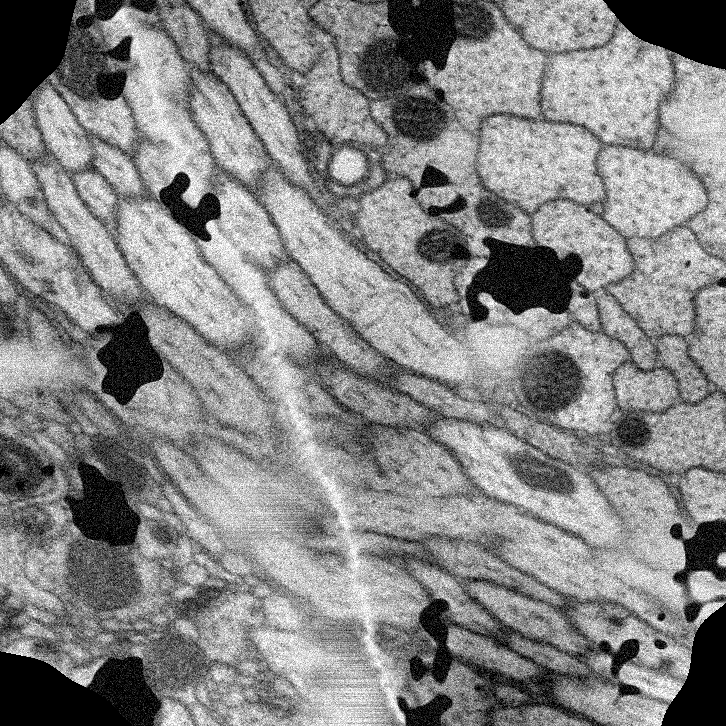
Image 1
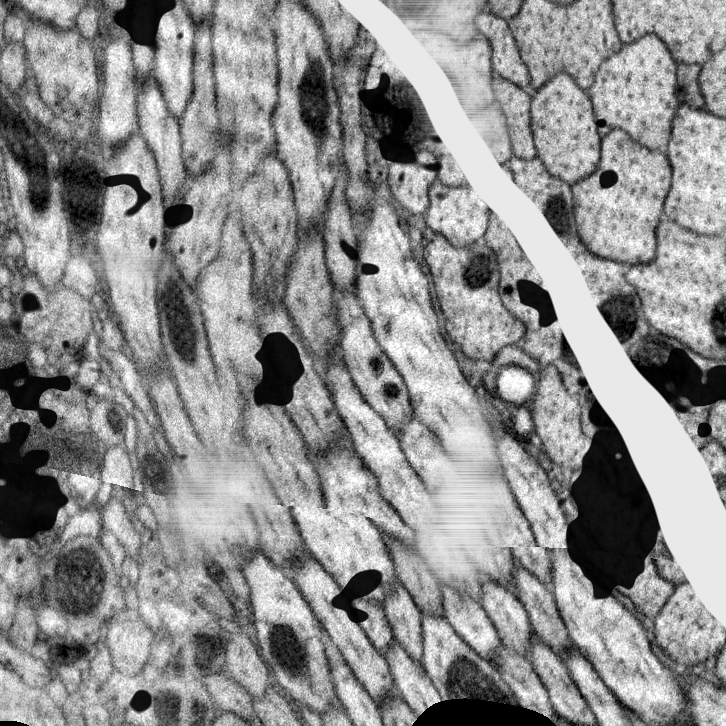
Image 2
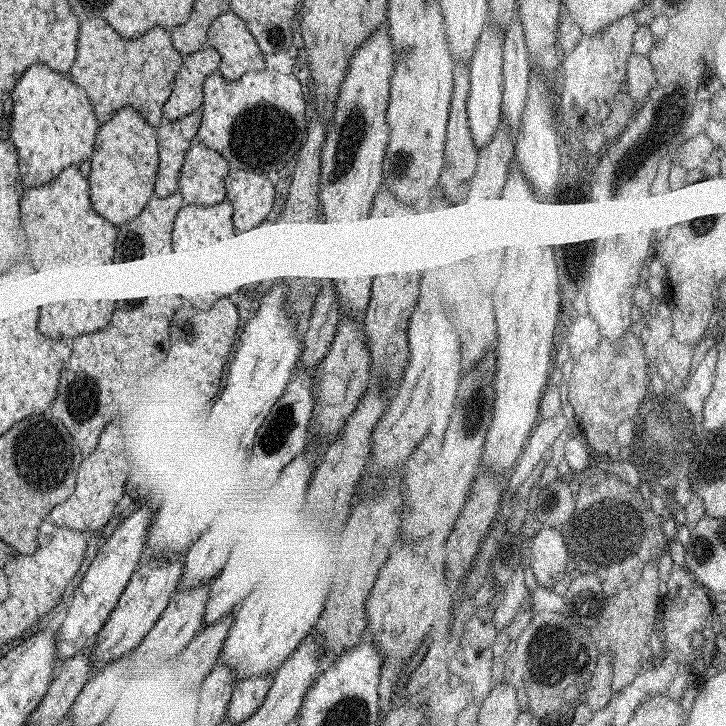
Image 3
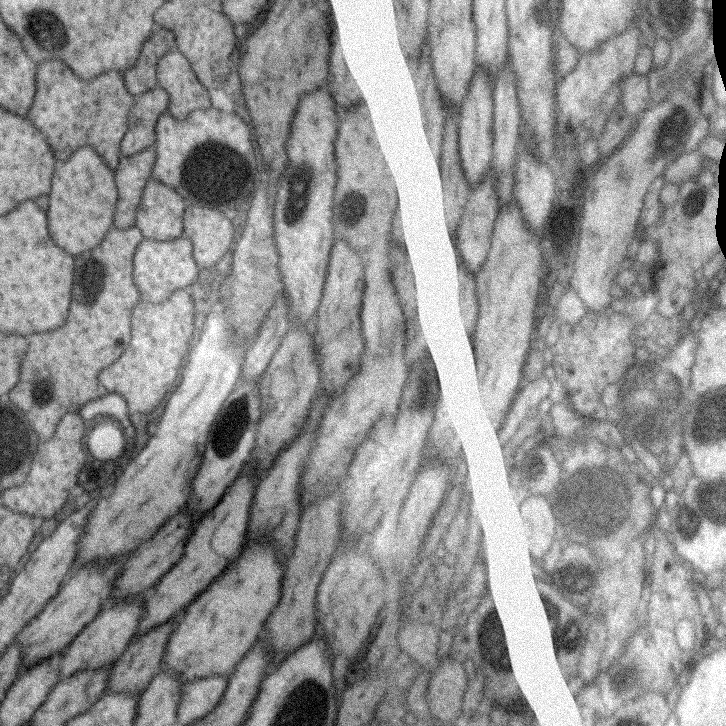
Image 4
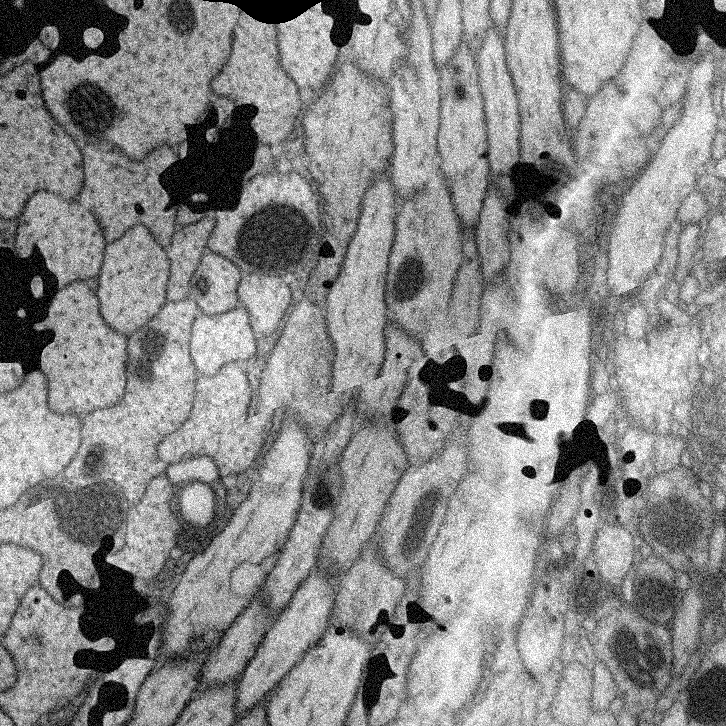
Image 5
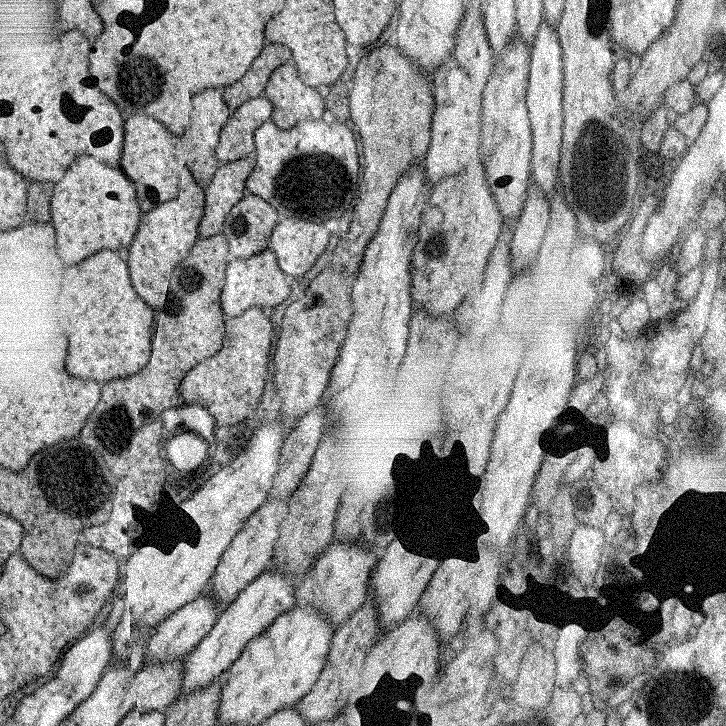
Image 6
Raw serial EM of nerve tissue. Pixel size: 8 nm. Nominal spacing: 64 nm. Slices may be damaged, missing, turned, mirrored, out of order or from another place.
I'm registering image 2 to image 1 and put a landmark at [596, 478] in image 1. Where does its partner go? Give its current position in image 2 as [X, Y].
[333, 27]

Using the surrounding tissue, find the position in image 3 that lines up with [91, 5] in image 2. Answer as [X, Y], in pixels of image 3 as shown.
[567, 18]

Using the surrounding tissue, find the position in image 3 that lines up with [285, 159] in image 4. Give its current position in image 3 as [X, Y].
[336, 122]

